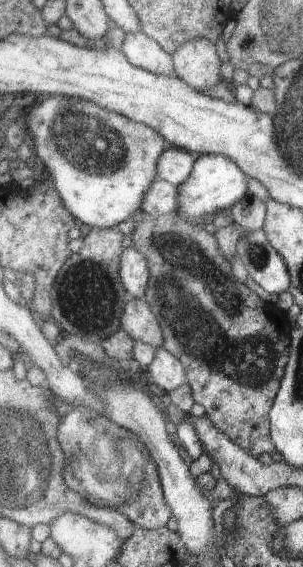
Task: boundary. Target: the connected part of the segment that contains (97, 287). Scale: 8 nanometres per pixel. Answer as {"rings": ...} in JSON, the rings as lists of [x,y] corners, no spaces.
{"rings":[[[92,227],[86,230],[83,238],[84,246],[66,260],[55,277],[50,289],[52,308],[49,318],[59,326],[63,336],[71,334],[89,342],[101,342],[122,328],[121,317],[129,297],[119,277],[120,256],[125,252],[121,245],[123,234],[115,228]]]}

